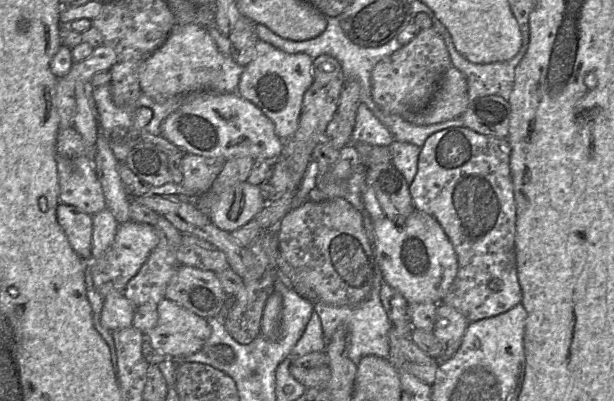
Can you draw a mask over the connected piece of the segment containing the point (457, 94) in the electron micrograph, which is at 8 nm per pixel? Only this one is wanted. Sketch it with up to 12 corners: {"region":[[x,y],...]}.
{"region":[[451,66],[427,107],[408,120],[459,118],[469,103],[465,75]]}

